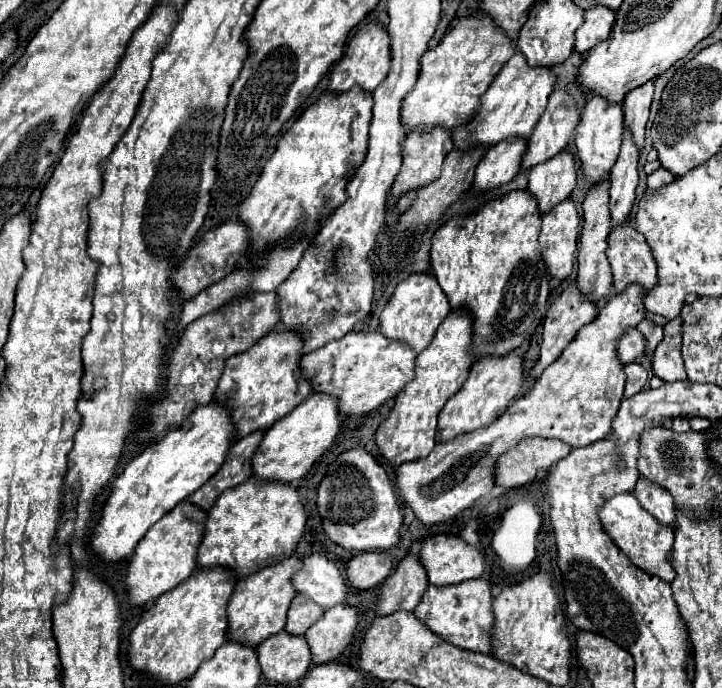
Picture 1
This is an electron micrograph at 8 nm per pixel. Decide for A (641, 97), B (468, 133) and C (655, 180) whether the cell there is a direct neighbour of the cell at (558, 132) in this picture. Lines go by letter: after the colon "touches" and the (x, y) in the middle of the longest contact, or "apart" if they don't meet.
A: apart
B: touches (540, 115)
C: apart

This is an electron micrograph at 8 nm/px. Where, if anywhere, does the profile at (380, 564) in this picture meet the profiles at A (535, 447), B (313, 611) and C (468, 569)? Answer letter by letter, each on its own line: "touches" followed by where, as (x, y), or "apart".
A: apart
B: apart
C: apart

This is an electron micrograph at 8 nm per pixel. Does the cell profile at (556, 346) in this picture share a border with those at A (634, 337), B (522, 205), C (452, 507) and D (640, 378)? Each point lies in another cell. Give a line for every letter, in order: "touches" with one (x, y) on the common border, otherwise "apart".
A: apart
B: touches (547, 309)
C: touches (566, 345)
D: apart

